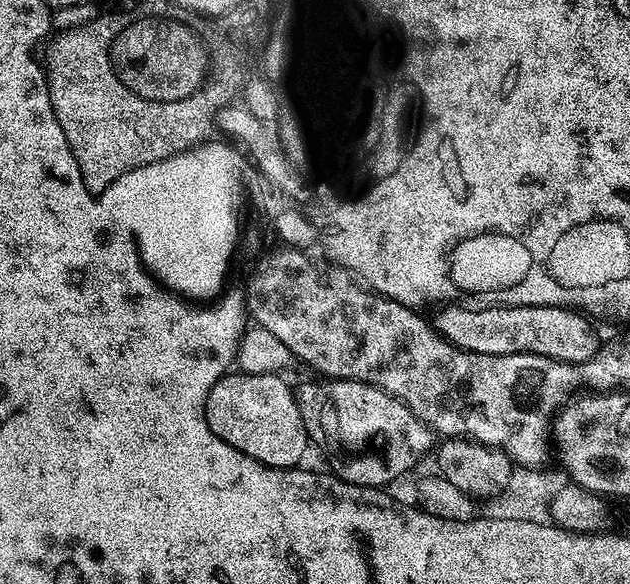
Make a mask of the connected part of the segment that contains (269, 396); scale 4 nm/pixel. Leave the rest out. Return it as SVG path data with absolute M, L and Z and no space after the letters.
M230 371L219 378L215 387L211 387L205 404L205 418L214 435L223 439L223 443L243 451L243 455L272 469L296 467L299 459L306 457L311 448L295 389L283 378L276 373L251 375Z

